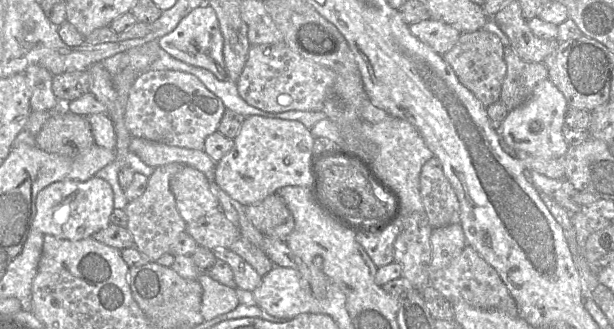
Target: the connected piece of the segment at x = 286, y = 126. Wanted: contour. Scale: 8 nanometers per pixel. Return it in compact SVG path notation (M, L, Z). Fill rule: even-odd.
M262 116L246 117L234 146L215 165L213 181L231 198L244 206L256 204L285 186L309 187L311 184L310 165L315 159L312 154L315 138L301 122L295 120L271 119Z

